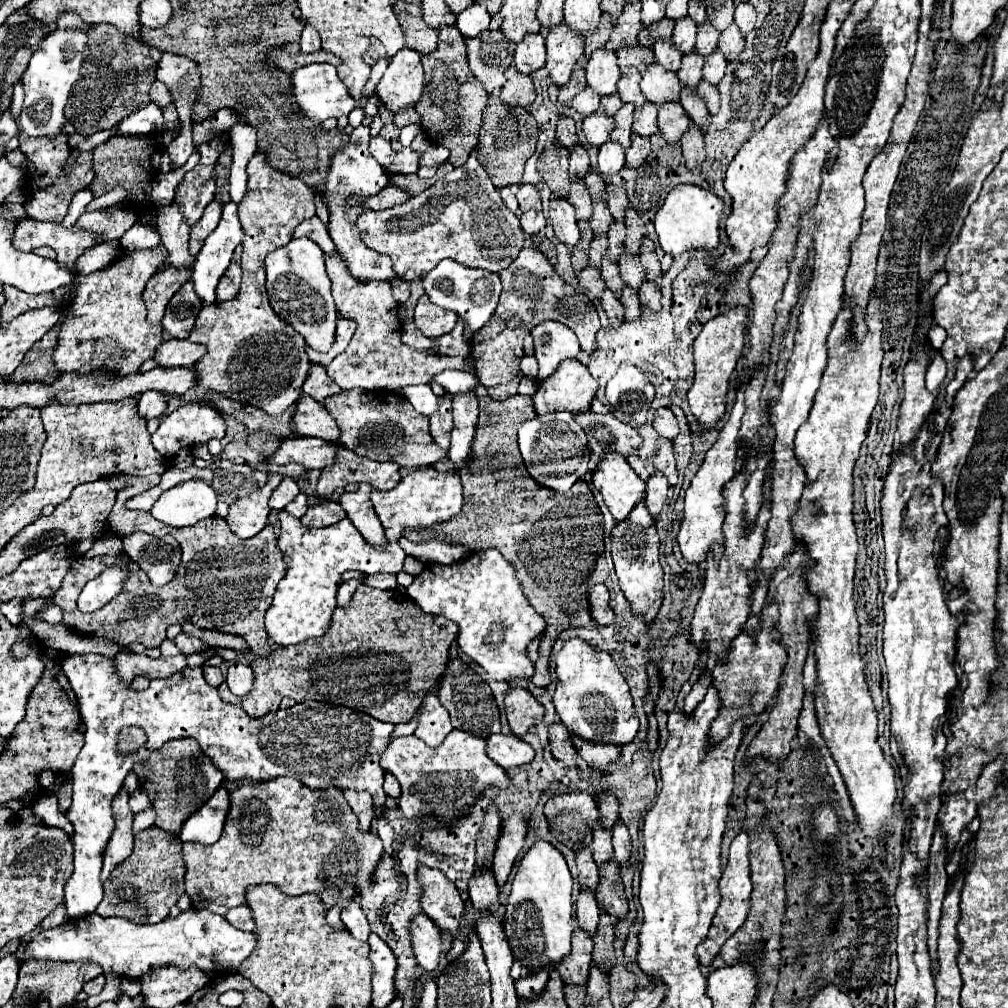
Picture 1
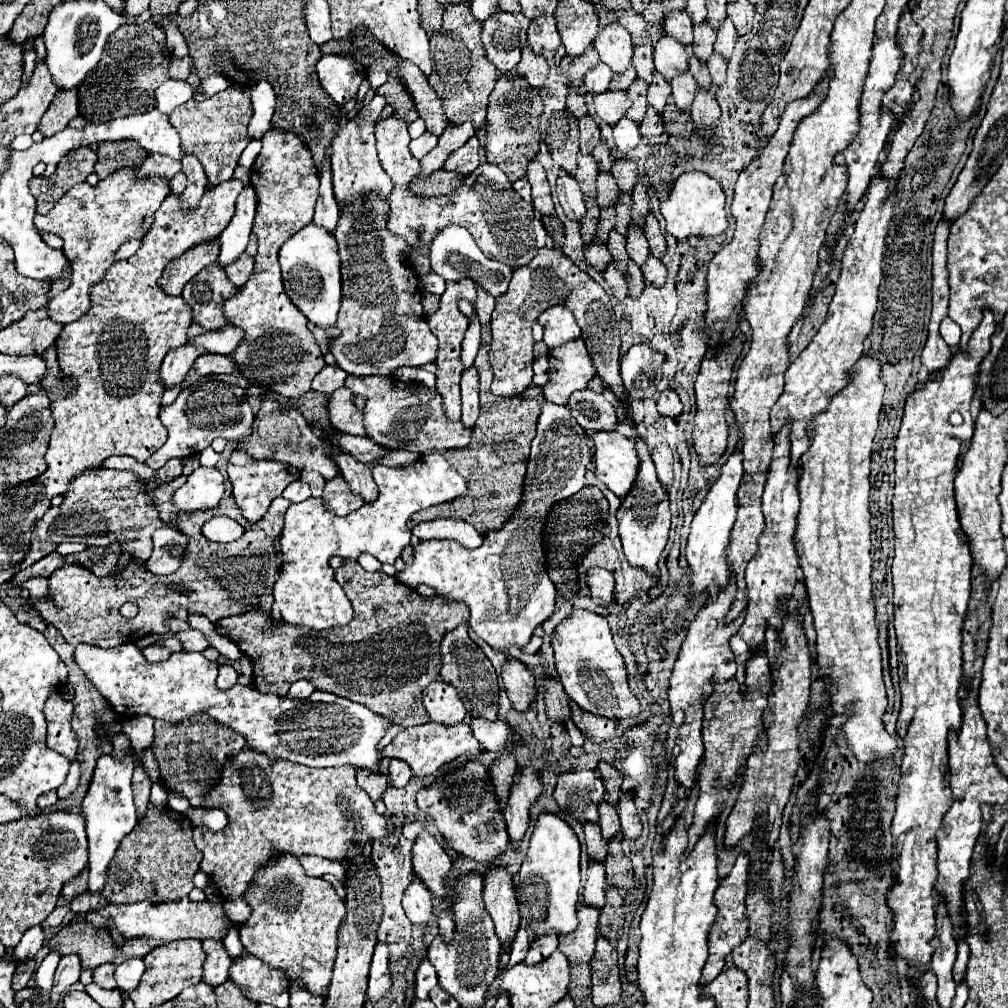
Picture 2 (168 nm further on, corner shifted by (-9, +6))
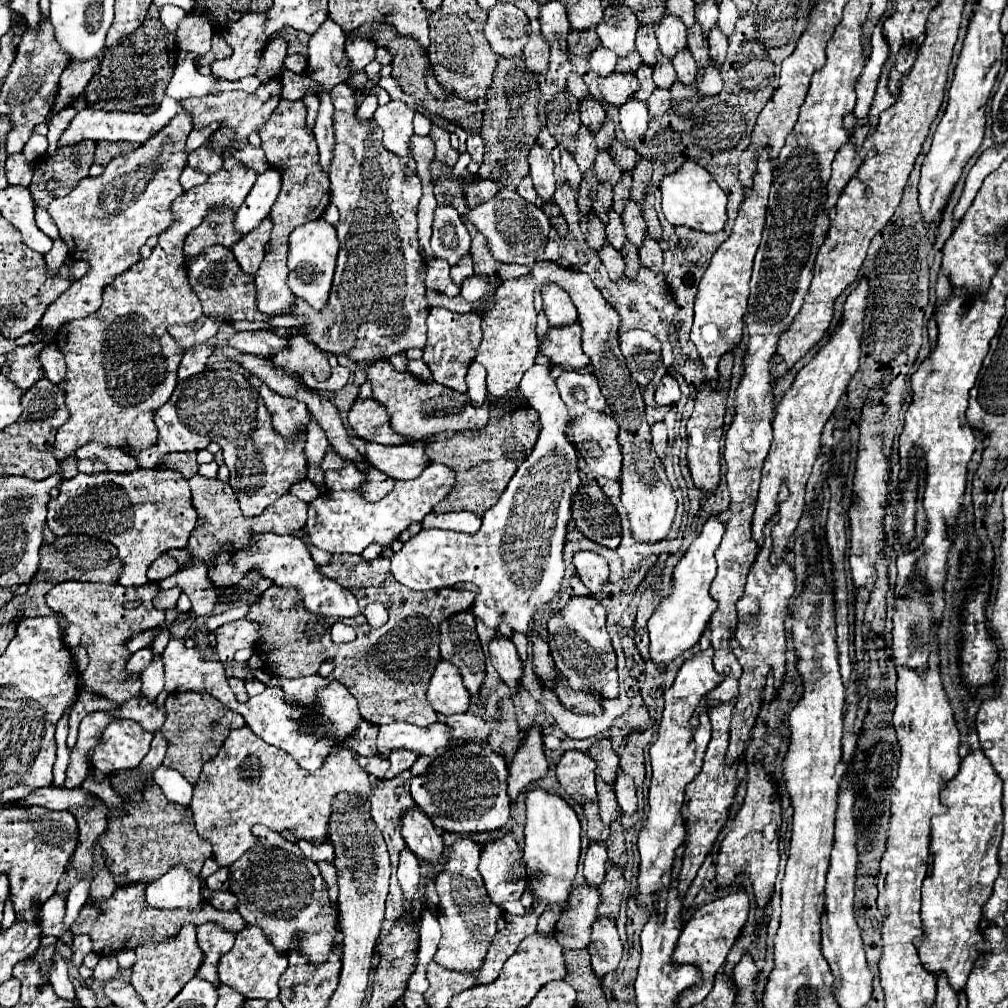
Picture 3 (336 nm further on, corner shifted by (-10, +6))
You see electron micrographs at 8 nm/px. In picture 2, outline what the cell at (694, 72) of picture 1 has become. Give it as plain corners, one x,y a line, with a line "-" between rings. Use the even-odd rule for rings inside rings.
702,23
700,27
694,27
694,43
692,43
692,55
696,55
702,63
708,61
708,57
712,55
712,45
716,39
716,31
708,25

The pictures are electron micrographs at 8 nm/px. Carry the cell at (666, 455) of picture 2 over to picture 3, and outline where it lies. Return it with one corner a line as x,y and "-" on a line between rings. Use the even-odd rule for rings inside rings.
657,421
651,425
651,435
653,435
653,447
661,459
665,459
665,449
667,449
667,429
663,421

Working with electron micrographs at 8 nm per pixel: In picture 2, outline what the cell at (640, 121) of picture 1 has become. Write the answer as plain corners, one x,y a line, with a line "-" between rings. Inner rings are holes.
656,73
648,87
648,103
660,113
668,101
668,97
670,97
670,83

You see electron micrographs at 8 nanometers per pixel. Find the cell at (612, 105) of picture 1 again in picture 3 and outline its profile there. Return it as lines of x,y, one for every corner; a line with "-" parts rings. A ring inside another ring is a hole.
633,49
633,51
631,51
627,57
619,59
619,63
617,63
617,71
635,71
639,65
641,65
639,53

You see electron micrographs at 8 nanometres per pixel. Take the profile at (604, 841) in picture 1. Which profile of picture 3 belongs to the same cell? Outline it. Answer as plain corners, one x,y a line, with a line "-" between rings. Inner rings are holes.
597,779
597,803
599,803
601,819
603,819
605,825
609,825
609,823
613,823
615,819
621,817
613,785
609,785
609,783
601,781
601,779

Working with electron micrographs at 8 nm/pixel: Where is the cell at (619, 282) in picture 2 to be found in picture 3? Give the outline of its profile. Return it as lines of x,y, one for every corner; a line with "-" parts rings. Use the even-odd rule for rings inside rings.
605,241
603,249
599,251
599,259
603,261
603,265
605,265
605,269
607,269
607,273
609,273
609,277
611,277
613,281
619,281
619,279
623,277
625,261
623,261
621,253
619,253
609,241

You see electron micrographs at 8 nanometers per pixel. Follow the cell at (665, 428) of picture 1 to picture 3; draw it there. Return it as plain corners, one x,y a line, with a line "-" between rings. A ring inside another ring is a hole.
669,373
659,381
657,385
657,391
655,391
655,401
659,405
673,405
677,403
681,397
681,391
679,391
679,385
675,381
675,377
671,377

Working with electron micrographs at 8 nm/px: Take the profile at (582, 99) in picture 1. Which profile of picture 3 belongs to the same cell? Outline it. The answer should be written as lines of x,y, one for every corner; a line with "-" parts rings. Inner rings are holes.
605,47
595,49
589,55
589,65
593,71
597,71
599,75
609,75
615,71
615,63
617,63
617,55
613,51
607,51

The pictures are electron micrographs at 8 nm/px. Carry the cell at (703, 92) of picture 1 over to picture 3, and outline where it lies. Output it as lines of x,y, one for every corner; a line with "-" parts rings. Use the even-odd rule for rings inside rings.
715,25
711,27
707,39
709,39
709,49
711,49
711,59
717,65
721,65
727,55
727,37
723,37
723,31
719,31
719,25

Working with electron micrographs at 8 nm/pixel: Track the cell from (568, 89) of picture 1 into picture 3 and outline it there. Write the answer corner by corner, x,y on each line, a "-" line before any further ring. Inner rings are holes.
595,29
591,31
571,31
567,35
569,41
569,51
575,55
589,55
591,51
595,51
601,43
599,37
595,35

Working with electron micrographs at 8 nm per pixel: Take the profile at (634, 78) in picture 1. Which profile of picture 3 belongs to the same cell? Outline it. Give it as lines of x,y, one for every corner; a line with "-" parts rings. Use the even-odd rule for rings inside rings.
641,25
637,31
637,51
643,59
643,63
655,65
655,51
657,51
657,39
655,39
655,27
653,25

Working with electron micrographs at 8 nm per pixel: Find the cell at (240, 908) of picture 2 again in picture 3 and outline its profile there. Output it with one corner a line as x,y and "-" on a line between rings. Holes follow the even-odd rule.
203,885
203,899
209,901
213,907
221,911
233,911
237,907
237,899
231,891
211,891
207,885

